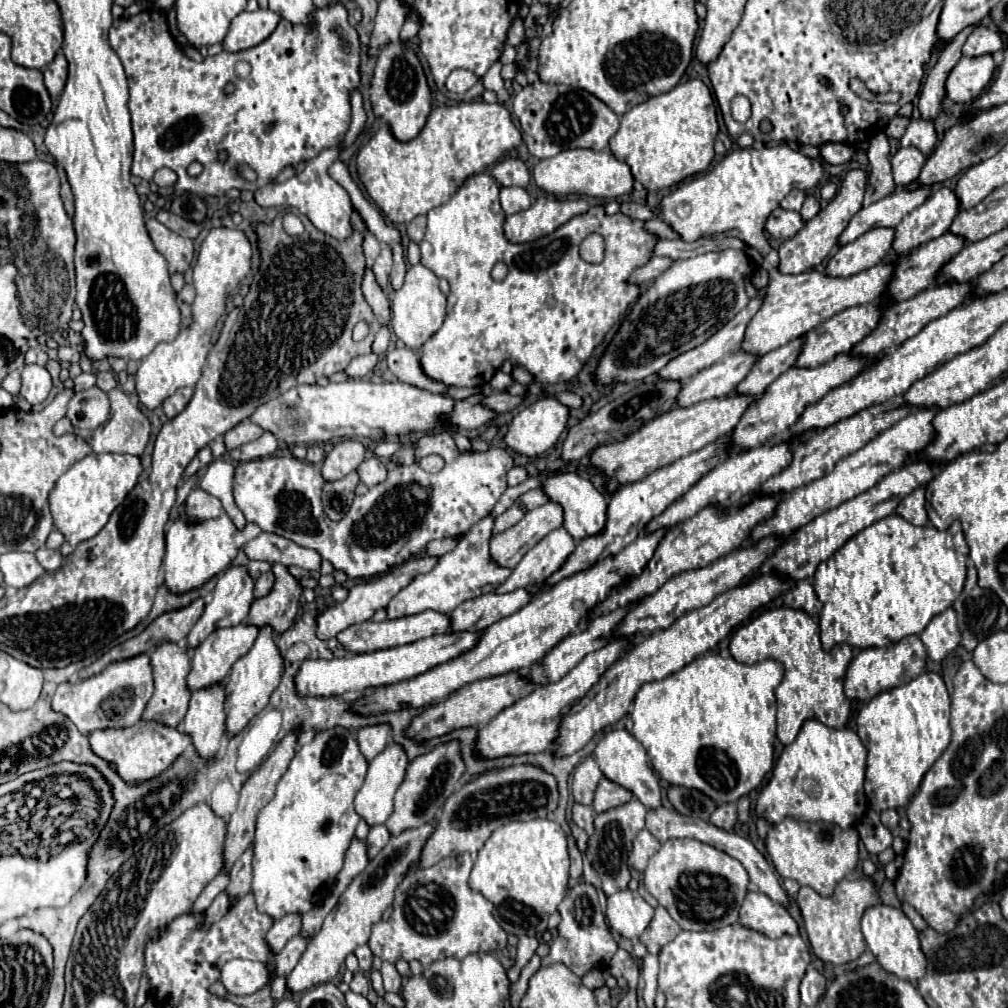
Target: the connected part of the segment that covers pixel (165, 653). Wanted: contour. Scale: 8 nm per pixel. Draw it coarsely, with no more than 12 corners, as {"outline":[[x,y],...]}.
{"outline":[[163,643],[149,651],[155,691],[143,721],[183,723],[191,691],[189,649]]}

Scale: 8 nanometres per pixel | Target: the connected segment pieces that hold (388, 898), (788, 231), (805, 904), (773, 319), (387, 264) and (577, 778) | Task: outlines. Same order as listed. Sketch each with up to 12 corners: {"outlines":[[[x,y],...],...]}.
{"outlines":[[[431,823],[391,837],[351,881],[287,975],[333,981],[393,903]],[[777,207],[765,229],[775,239],[791,239],[803,227],[797,211]],[[869,877],[839,881],[831,897],[801,887],[813,953],[843,965],[859,959],[863,911],[877,903]],[[775,249],[741,351],[763,357],[843,309],[875,301],[897,255],[847,279],[781,275]],[[383,245],[373,273],[383,289],[389,285],[393,253]],[[593,757],[573,773],[575,801],[591,805],[603,773]]]}

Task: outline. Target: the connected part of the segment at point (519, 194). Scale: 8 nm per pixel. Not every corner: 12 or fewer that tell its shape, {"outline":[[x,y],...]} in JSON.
{"outline":[[501,187],[505,215],[525,211],[529,193],[521,187]]}

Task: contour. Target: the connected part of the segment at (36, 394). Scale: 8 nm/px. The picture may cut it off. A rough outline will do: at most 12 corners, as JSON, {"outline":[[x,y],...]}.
{"outline":[[41,365],[21,371],[21,395],[39,405],[51,391],[51,375]]}

